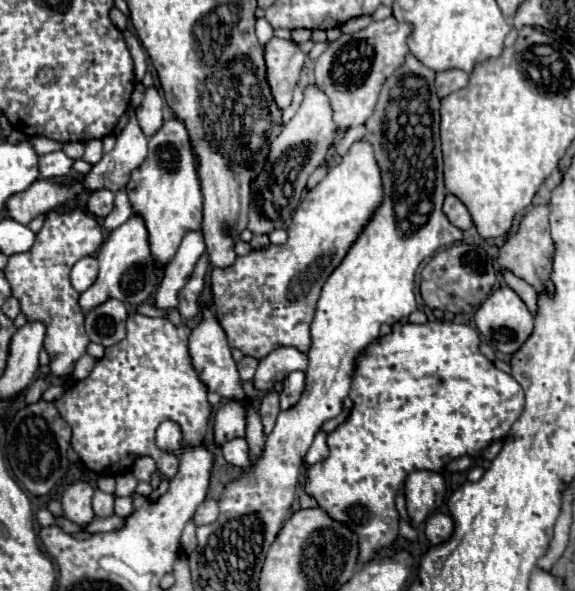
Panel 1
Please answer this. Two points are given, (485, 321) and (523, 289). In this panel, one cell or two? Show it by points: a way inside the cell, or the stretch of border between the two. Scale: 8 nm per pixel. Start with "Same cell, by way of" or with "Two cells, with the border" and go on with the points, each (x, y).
Two cells, with the border (506, 285), (520, 296), (524, 304), (530, 309), (530, 312), (533, 313)

